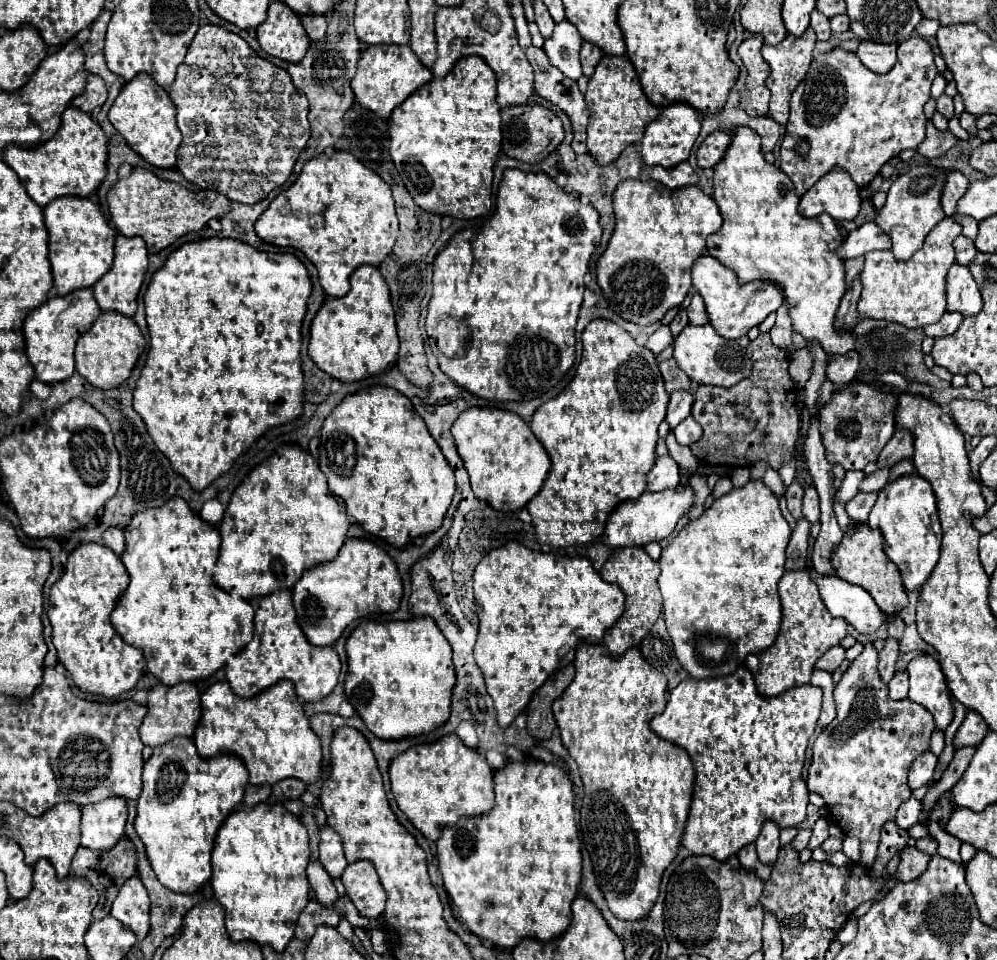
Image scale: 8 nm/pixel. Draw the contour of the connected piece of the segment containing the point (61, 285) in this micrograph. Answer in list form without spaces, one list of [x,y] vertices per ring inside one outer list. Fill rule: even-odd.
[[[59,197],[43,209],[45,227],[49,231],[49,259],[53,269],[53,283],[59,295],[67,295],[75,289],[93,287],[99,277],[111,271],[113,245],[117,231],[101,215],[99,207],[81,197]]]

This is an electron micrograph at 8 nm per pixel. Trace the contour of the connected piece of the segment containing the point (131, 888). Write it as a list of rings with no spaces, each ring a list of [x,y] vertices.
[[[131,877],[121,887],[111,915],[119,919],[123,925],[133,929],[137,939],[141,941],[149,933],[149,895],[147,889],[143,889],[143,883],[139,877]]]

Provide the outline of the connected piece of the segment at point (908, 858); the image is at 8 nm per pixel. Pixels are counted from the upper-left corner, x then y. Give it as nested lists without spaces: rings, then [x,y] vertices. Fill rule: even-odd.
[[[905,847],[901,851],[901,861],[899,861],[899,867],[897,867],[897,873],[895,873],[895,879],[901,881],[901,883],[909,883],[909,881],[915,881],[919,875],[923,875],[923,871],[927,869],[927,863],[929,863],[929,855],[919,851],[917,847]]]

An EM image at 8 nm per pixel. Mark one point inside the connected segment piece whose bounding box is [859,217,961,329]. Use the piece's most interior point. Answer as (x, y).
(912, 292)

